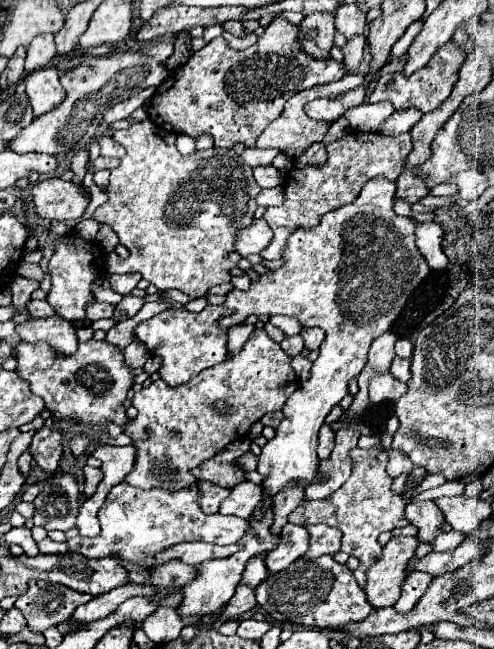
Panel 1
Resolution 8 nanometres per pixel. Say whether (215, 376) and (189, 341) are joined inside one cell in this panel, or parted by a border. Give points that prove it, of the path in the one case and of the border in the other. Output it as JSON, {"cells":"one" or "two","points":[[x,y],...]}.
{"cells":"two","points":[[160,379],[165,381],[170,387],[179,387],[186,383],[186,381],[193,379],[196,375],[199,375],[202,371],[227,361],[229,356]]}

